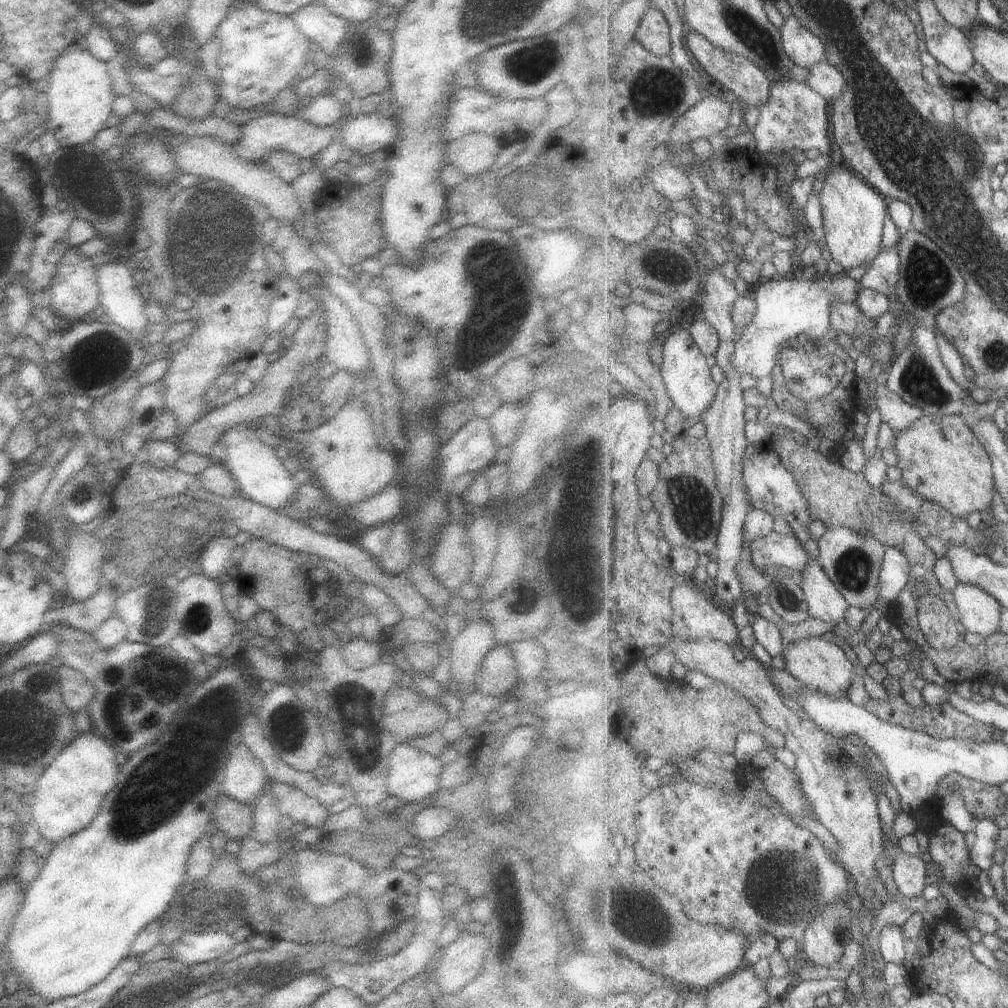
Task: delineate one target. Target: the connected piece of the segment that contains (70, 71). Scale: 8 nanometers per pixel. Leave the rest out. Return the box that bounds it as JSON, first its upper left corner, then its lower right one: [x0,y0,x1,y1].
[46,42,115,147]

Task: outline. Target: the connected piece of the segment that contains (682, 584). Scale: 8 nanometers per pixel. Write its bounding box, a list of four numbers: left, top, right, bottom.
[671,578,739,646]

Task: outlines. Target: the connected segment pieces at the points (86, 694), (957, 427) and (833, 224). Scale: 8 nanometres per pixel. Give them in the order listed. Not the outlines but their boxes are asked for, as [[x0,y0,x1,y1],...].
[[56,665,95,715],[893,415,995,517],[819,159,890,270]]

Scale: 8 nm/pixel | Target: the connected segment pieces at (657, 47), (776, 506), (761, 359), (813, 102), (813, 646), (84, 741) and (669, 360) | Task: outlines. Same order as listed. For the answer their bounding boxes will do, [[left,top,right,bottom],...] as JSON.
[[635,7,674,56],[743,425,819,558],[733,274,863,379],[752,78,831,156],[781,637,862,694],[30,730,119,843],[662,328,720,421]]

